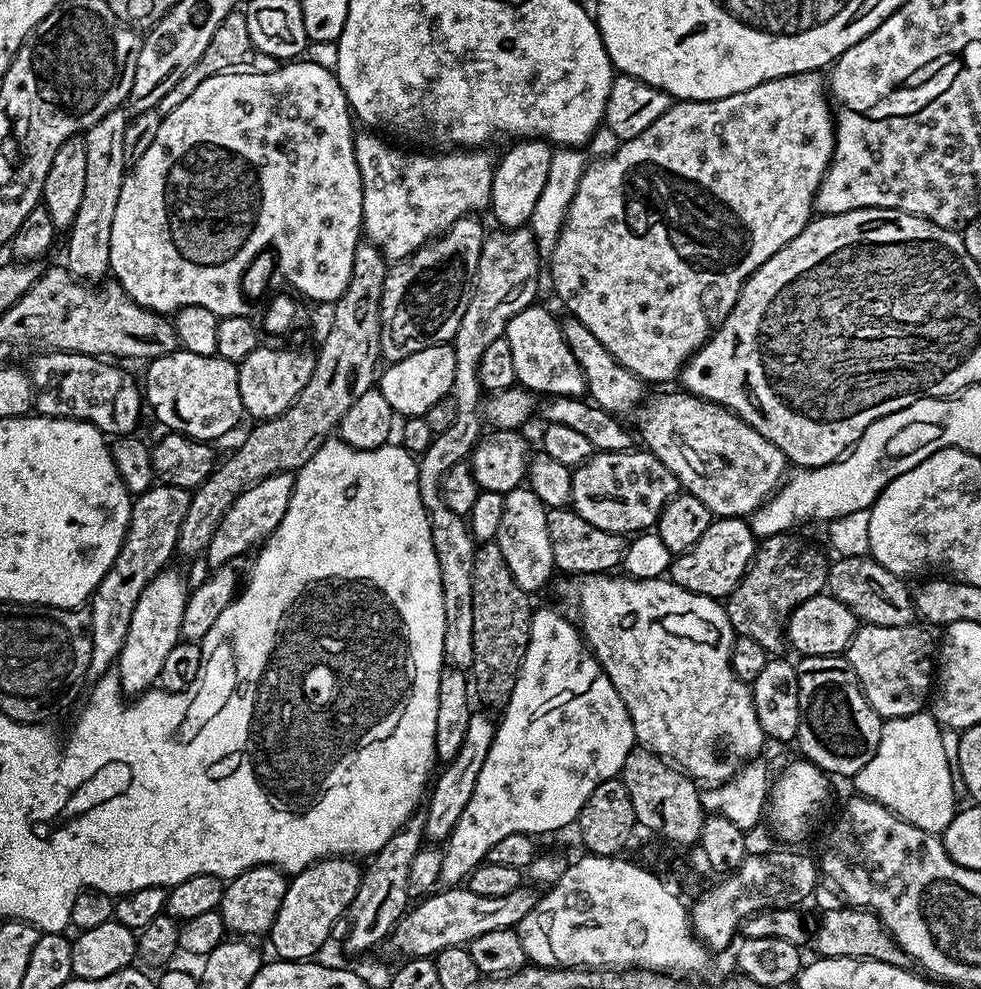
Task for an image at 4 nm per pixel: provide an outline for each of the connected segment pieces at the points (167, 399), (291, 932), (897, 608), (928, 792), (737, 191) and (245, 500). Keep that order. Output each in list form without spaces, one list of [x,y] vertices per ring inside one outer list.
[[[177,350],[159,356],[157,360],[151,361],[147,365],[148,373],[142,379],[142,392],[146,397],[146,404],[152,407],[152,412],[156,415],[156,420],[169,432],[180,432],[192,440],[202,440],[205,442],[216,442],[219,436],[224,436],[236,423],[240,416],[245,415],[242,406],[242,394],[238,394],[238,374],[237,365],[231,364],[217,355],[203,356],[185,350]]]
[[[329,856],[289,879],[286,898],[278,906],[270,933],[272,948],[279,959],[308,962],[324,943],[329,943],[331,927],[351,909],[358,894],[362,868],[356,864],[359,863],[352,858]]]
[[[871,555],[840,556],[828,565],[827,595],[838,598],[857,618],[874,626],[906,626],[914,620],[914,596],[901,577],[886,570]]]
[[[931,714],[884,720],[882,738],[878,742],[878,750],[874,750],[874,758],[870,758],[870,762],[866,762],[866,766],[862,766],[862,770],[854,778],[855,791],[865,796],[867,800],[878,802],[898,818],[922,830],[933,834],[943,834],[946,826],[950,826],[950,822],[956,817],[958,799],[954,794],[949,763],[946,762],[945,751],[942,748],[941,729],[942,725]]]
[[[819,71],[801,72],[798,76],[779,76],[773,80],[767,80],[750,90],[742,90],[742,94],[730,94],[730,98],[674,102],[666,110],[666,114],[662,114],[662,118],[658,118],[658,122],[653,122],[650,126],[646,126],[646,130],[642,130],[642,134],[623,141],[619,147],[620,149],[613,156],[608,156],[605,160],[596,160],[593,164],[591,161],[585,167],[582,178],[578,182],[578,190],[568,207],[568,216],[560,228],[560,236],[557,238],[555,246],[550,249],[550,256],[552,256],[552,284],[556,287],[556,292],[560,295],[561,302],[569,308],[570,316],[577,319],[578,322],[582,322],[582,325],[586,326],[587,330],[590,330],[591,334],[594,334],[594,337],[598,338],[599,342],[602,342],[602,346],[609,351],[609,354],[622,367],[638,376],[644,382],[653,380],[654,383],[660,384],[663,380],[675,381],[680,373],[684,371],[684,366],[688,363],[688,359],[711,337],[714,326],[719,326],[728,317],[730,310],[736,305],[736,299],[740,297],[744,281],[750,278],[750,274],[754,274],[754,270],[758,266],[762,266],[762,262],[766,262],[771,256],[778,254],[778,250],[782,250],[782,246],[786,246],[798,234],[802,234],[802,230],[807,226],[808,221],[813,219],[816,194],[820,191],[820,183],[824,180],[824,172],[828,168],[828,163],[832,161],[832,151],[836,148],[836,125],[834,123],[834,112],[830,107],[829,97],[826,95],[826,80]]]
[[[279,472],[270,478],[262,478],[250,490],[246,490],[226,510],[222,522],[218,522],[218,530],[214,530],[214,538],[210,538],[210,546],[206,550],[208,568],[216,569],[224,563],[239,561],[248,551],[259,549],[264,541],[272,535],[272,531],[279,526],[286,510],[290,506],[294,476],[290,472]]]

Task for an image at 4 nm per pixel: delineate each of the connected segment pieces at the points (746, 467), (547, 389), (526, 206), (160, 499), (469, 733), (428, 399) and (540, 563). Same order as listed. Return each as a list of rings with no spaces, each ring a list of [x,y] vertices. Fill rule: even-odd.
[[[683,390],[664,392],[648,402],[643,405],[645,416],[640,420],[647,451],[653,452],[658,462],[678,478],[683,491],[698,498],[698,502],[706,502],[713,517],[751,517],[776,495],[790,462],[774,442],[762,438],[742,417]]]
[[[533,306],[523,308],[506,326],[503,336],[510,342],[510,351],[514,358],[516,384],[530,392],[555,398],[567,396],[580,398],[585,395],[585,379],[582,370],[570,346],[564,341],[561,321],[552,317],[544,308]]]
[[[524,138],[516,144],[501,160],[495,161],[496,169],[492,179],[492,203],[490,213],[497,220],[501,229],[523,228],[538,206],[538,198],[546,186],[546,177],[550,174],[550,162],[554,151],[553,145],[539,138]]]
[[[157,483],[150,490],[132,501],[132,513],[118,558],[106,570],[102,582],[98,582],[90,601],[91,611],[91,658],[87,666],[86,678],[95,682],[107,675],[120,657],[122,644],[126,640],[130,619],[134,615],[134,606],[142,598],[142,590],[159,572],[165,571],[177,555],[176,543],[182,530],[182,520],[186,510],[190,510],[192,492],[187,488]]]
[[[473,711],[470,723],[466,726],[466,738],[462,738],[462,746],[458,749],[458,754],[450,763],[443,765],[442,771],[444,773],[440,777],[438,777],[439,775],[435,777],[434,783],[427,793],[426,808],[428,804],[428,812],[423,813],[425,841],[447,841],[448,835],[454,830],[454,826],[458,826],[458,818],[462,818],[462,810],[466,810],[466,806],[474,794],[474,785],[478,783],[478,774],[482,770],[482,762],[486,762],[486,754],[490,754],[490,746],[496,737],[497,723],[497,717],[491,711]]]
[[[451,343],[426,346],[426,350],[418,350],[418,354],[410,354],[401,360],[391,361],[388,369],[378,376],[378,389],[386,398],[395,415],[400,418],[424,416],[434,402],[449,395],[454,386],[454,350]]]
[[[527,486],[515,488],[503,495],[502,518],[494,541],[501,548],[506,566],[518,586],[529,594],[536,594],[536,591],[554,576],[556,566],[554,550],[550,550],[550,534],[546,534],[548,509],[544,507],[538,494],[534,494]]]

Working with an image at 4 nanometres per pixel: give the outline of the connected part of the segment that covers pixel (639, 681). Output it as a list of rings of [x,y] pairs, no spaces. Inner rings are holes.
[[[586,574],[564,578],[560,584],[560,592],[576,607],[575,619],[578,621],[580,635],[584,637],[584,643],[592,649],[601,668],[608,675],[609,682],[618,690],[622,702],[632,719],[632,729],[636,735],[636,744],[649,748],[651,752],[664,757],[665,761],[671,762],[682,772],[687,772],[693,780],[704,786],[717,786],[725,784],[732,779],[749,760],[759,757],[760,747],[766,744],[766,737],[762,726],[758,722],[758,714],[754,710],[752,701],[752,689],[743,680],[739,680],[732,669],[732,641],[734,633],[732,623],[728,617],[728,609],[719,600],[711,600],[709,596],[694,594],[690,590],[682,590],[673,580],[659,579],[636,579],[627,574]]]

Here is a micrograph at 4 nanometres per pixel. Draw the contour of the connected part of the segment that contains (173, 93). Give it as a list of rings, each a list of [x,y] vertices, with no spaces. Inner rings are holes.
[[[234,10],[226,18],[222,18],[222,26],[218,26],[218,30],[214,30],[214,38],[210,38],[210,46],[206,46],[206,54],[202,54],[202,58],[198,58],[198,62],[194,62],[194,66],[190,66],[188,73],[170,89],[170,94],[166,94],[166,98],[162,98],[162,102],[158,102],[155,111],[159,112],[161,117],[168,116],[170,110],[175,110],[180,103],[186,102],[186,98],[190,98],[190,94],[194,94],[194,90],[198,90],[198,86],[202,86],[202,82],[214,74],[223,72],[270,74],[274,70],[278,70],[280,66],[281,61],[270,58],[270,54],[262,54],[262,50],[258,50],[252,45],[250,30],[246,30],[246,18],[243,11]]]

